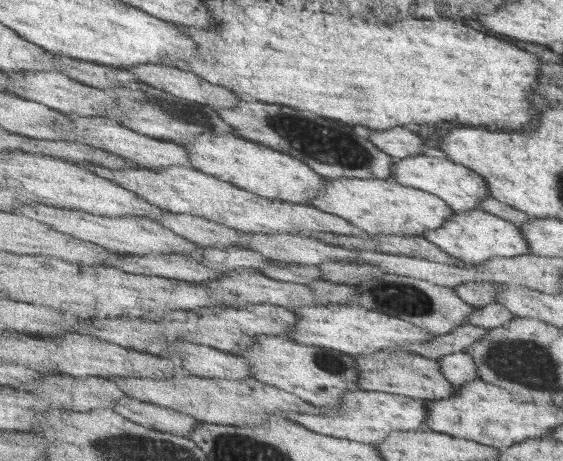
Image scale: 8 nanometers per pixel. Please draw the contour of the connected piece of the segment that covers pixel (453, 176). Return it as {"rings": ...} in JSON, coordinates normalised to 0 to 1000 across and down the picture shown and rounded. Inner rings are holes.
{"rings":[[[744,336],[728,343],[696,341],[696,388],[707,399],[735,406],[757,416],[774,421],[785,430],[808,460],[847,456],[860,432],[870,427],[870,406],[863,386],[856,386],[849,373],[810,356],[803,347]]]}

